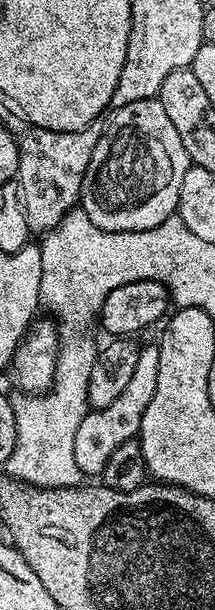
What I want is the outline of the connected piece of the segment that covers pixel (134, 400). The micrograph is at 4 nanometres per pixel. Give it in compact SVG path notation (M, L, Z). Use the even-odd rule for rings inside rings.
M155 346L141 347L138 366L134 366L134 378L130 378L130 386L122 390L114 407L105 408L99 413L100 420L90 426L78 430L76 439L76 461L81 473L88 478L96 478L103 473L110 454L122 446L122 442L133 439L139 433L142 414L146 414L146 406L150 406L150 398L154 398L154 386L158 383L158 350Z

